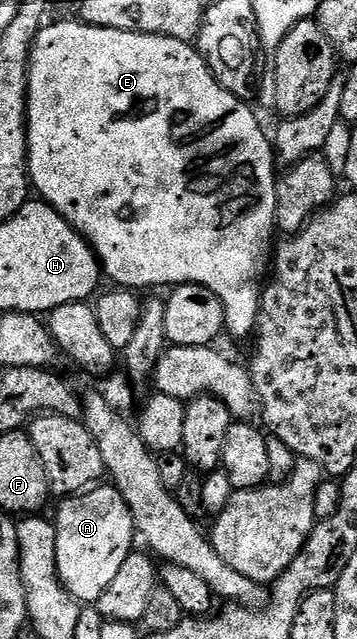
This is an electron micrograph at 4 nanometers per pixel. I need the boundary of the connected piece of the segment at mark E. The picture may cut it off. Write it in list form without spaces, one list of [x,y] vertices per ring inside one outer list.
[[[73,19],[73,21],[56,21],[53,25],[52,22],[45,24],[44,28],[40,30],[39,35],[36,36],[35,43],[32,45],[32,54],[28,60],[28,115],[26,118],[26,128],[28,130],[28,176],[30,178],[31,188],[35,192],[37,189],[40,192],[37,194],[43,200],[47,201],[49,205],[54,206],[76,228],[76,232],[82,234],[88,240],[92,250],[96,252],[97,257],[100,259],[103,276],[107,280],[109,277],[116,284],[113,286],[123,287],[128,291],[141,291],[140,289],[148,289],[151,285],[168,285],[167,287],[201,285],[210,291],[214,291],[214,295],[218,295],[218,299],[224,308],[224,327],[227,336],[251,338],[256,327],[256,320],[260,314],[262,282],[265,280],[266,274],[270,269],[270,245],[268,249],[268,240],[271,239],[272,233],[275,234],[277,232],[276,182],[278,180],[278,162],[272,151],[272,142],[269,134],[267,132],[264,134],[264,129],[260,126],[260,121],[256,118],[255,111],[248,104],[249,102],[247,100],[235,97],[230,91],[226,91],[226,87],[222,87],[218,83],[218,79],[210,71],[210,67],[204,62],[204,58],[200,56],[199,52],[189,42],[170,39],[169,37],[103,29],[102,27],[86,25],[79,19]]]

